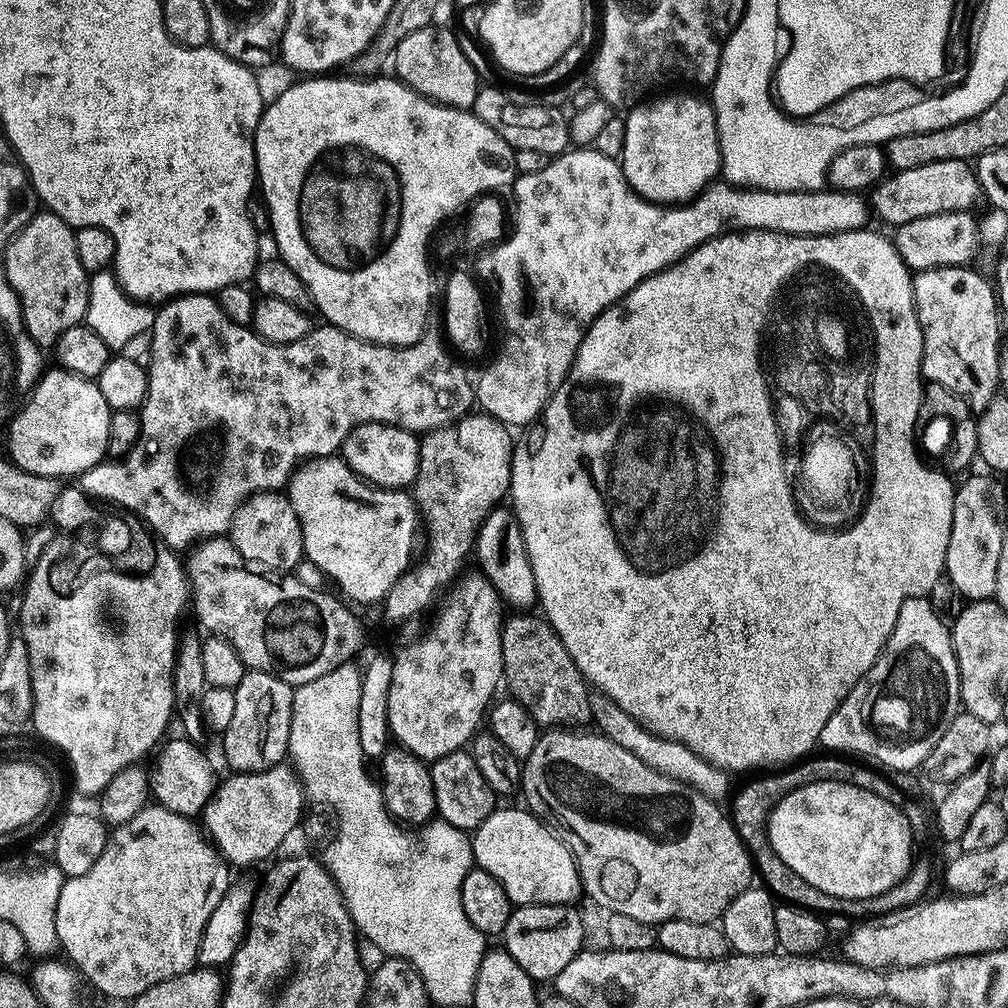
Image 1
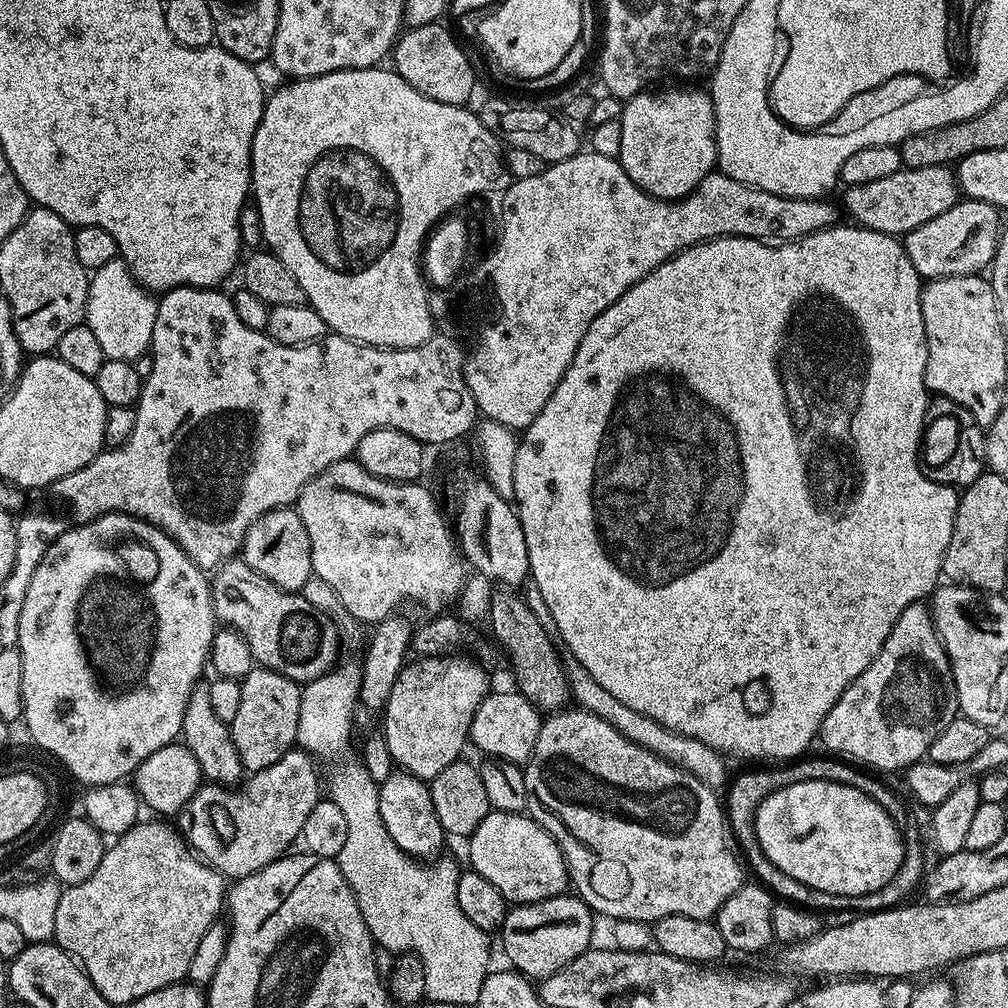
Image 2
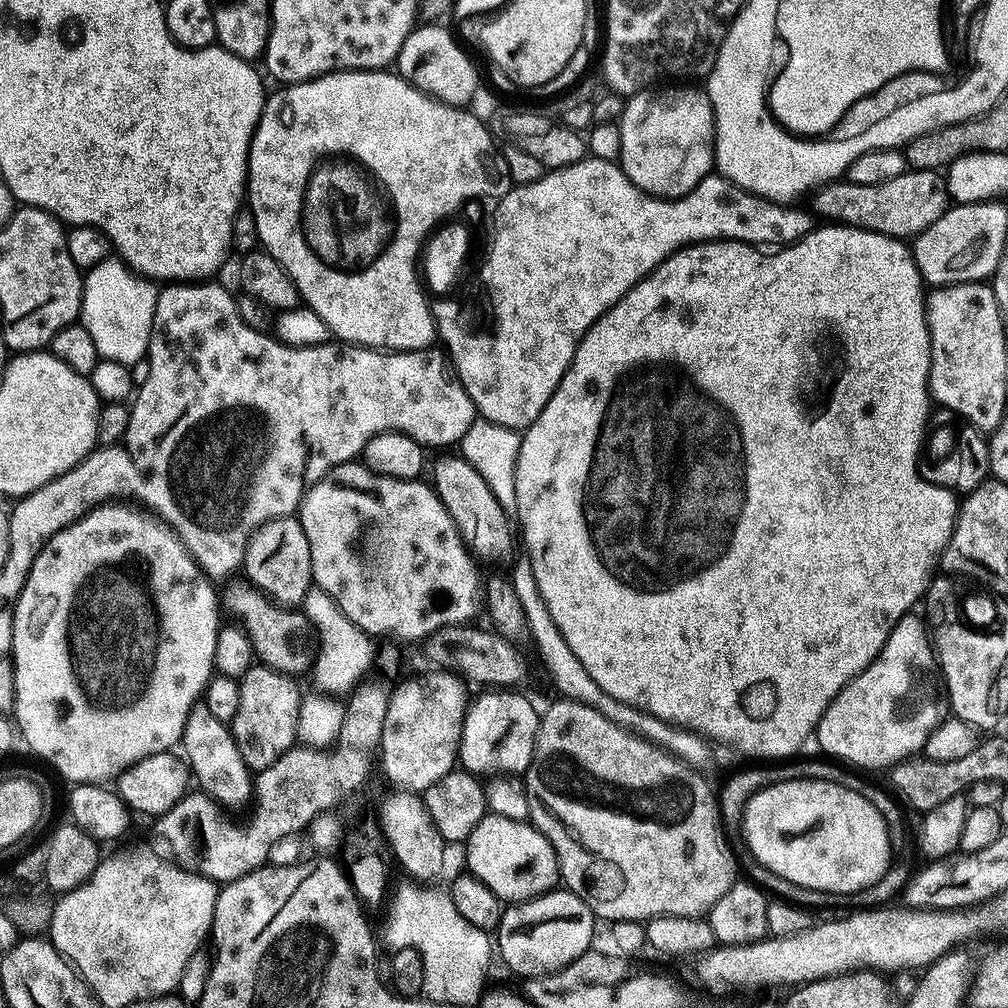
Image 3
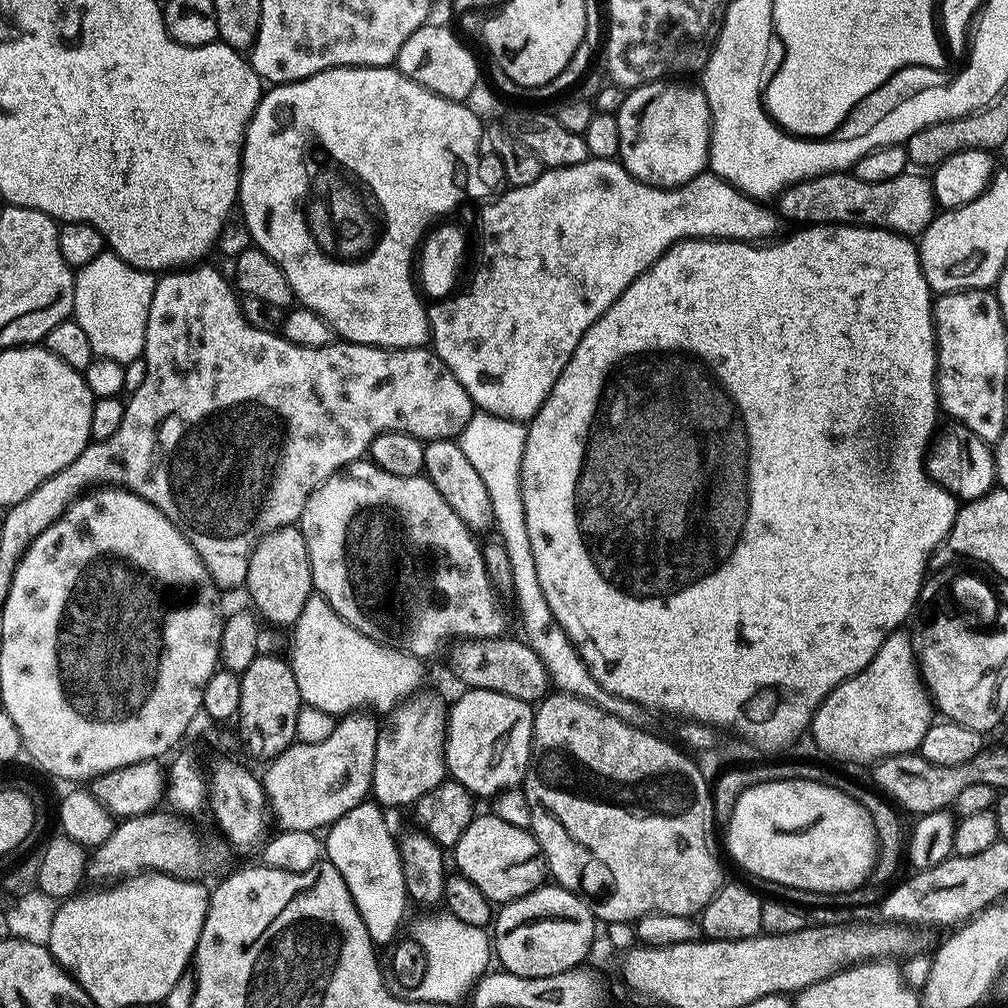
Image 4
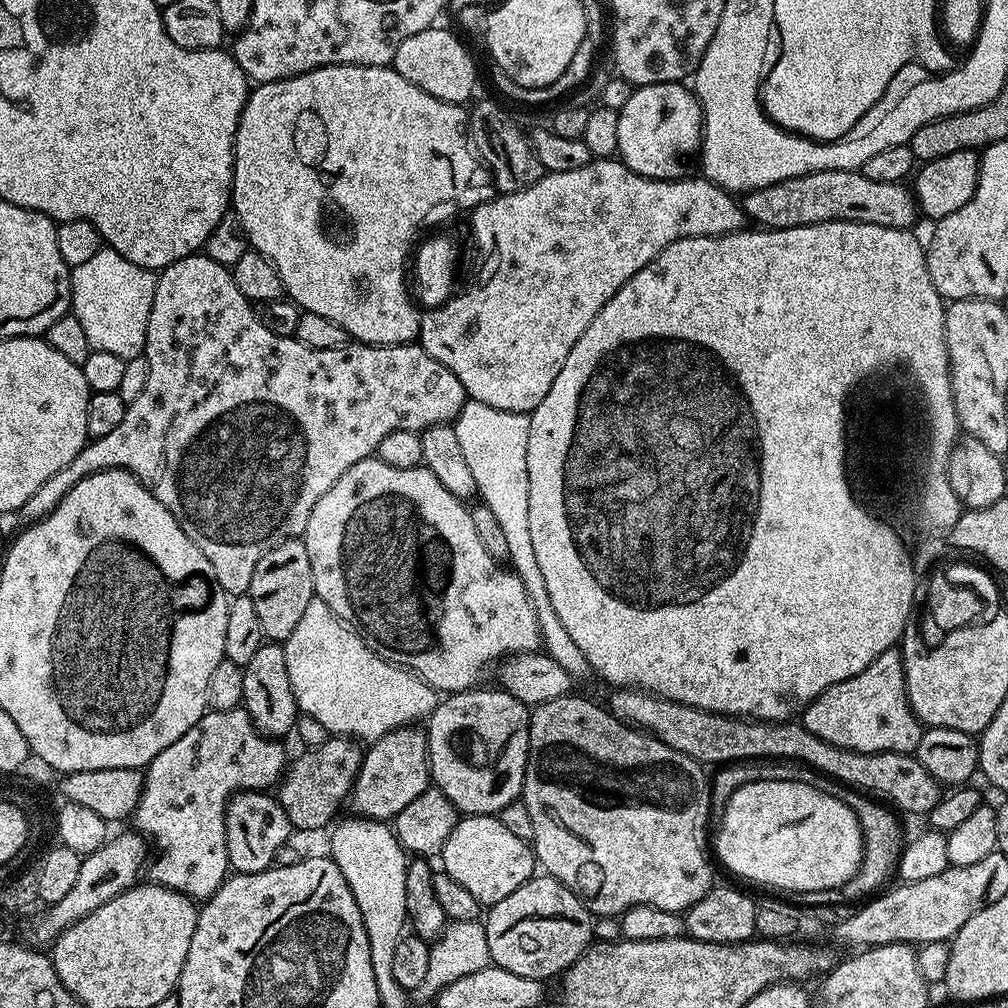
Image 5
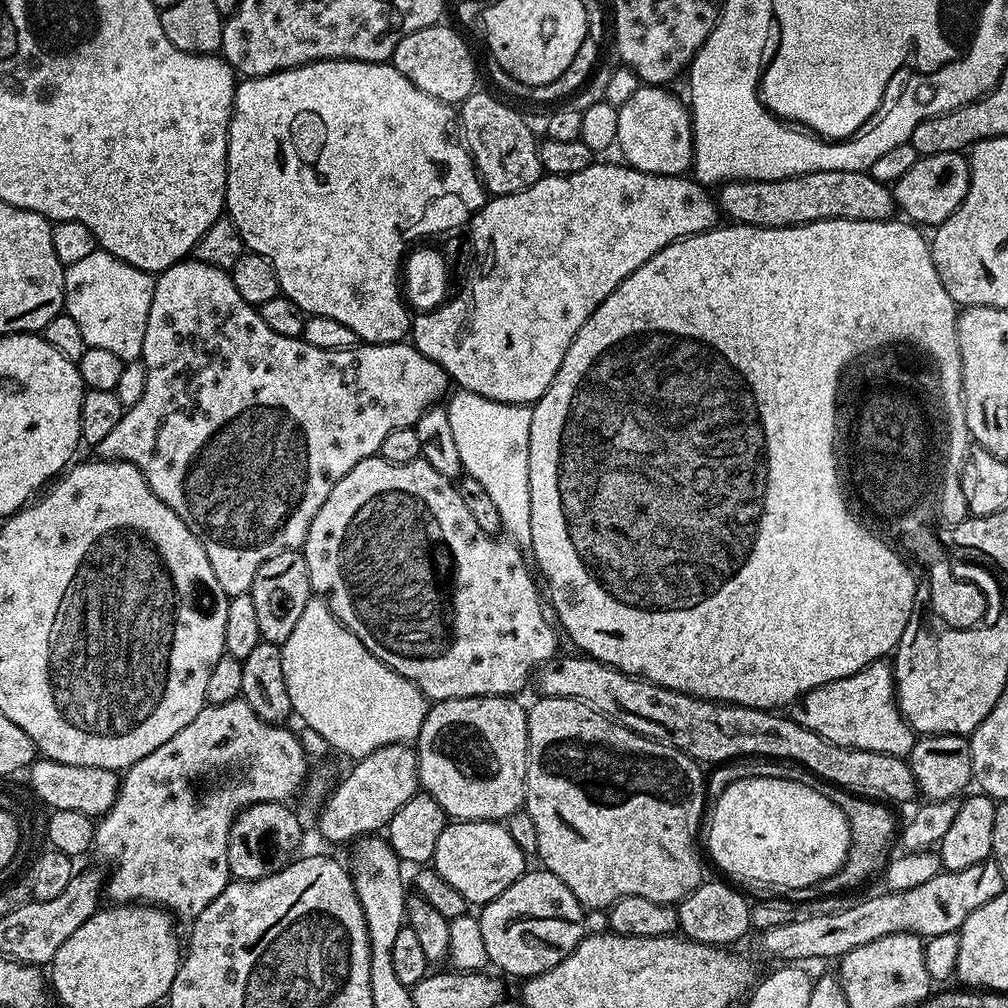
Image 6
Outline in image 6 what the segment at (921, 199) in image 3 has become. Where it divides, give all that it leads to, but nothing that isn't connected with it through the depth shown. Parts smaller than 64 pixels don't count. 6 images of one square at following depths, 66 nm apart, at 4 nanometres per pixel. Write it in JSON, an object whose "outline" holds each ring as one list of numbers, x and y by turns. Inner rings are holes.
{"outline":[[808,172,804,176,791,176,781,180,729,180,719,185,718,207,725,217,728,216,729,221,737,224,749,224,755,228,793,228,799,224,813,224,819,220,891,220,897,211,893,189,889,185,878,183,867,172]]}

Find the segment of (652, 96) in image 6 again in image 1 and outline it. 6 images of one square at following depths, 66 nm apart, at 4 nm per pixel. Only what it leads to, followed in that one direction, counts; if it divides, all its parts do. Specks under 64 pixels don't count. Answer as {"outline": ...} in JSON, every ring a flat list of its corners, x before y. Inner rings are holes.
{"outline":[[696,96,651,100,637,104,627,117,628,143,622,157,624,177,645,200,661,206,680,206,695,200,721,171,716,112,707,99,699,100]]}

